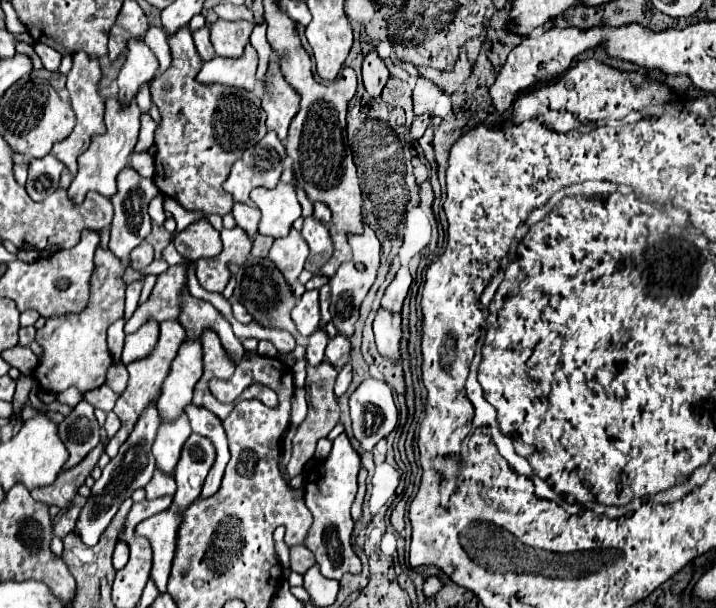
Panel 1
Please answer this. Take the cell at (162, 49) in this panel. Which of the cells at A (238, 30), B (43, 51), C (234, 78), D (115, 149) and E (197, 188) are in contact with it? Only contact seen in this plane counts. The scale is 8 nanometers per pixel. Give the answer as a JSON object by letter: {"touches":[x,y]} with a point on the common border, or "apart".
{"A":"apart","B":"apart","C":"apart","D":"apart","E":{"touches":[171,55]}}

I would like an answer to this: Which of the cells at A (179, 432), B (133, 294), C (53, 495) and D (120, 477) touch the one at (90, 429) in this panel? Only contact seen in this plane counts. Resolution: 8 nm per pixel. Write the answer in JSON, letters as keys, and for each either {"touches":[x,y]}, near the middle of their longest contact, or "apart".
{"A":"apart","B":"apart","C":{"touches":[82,459]},"D":"apart"}

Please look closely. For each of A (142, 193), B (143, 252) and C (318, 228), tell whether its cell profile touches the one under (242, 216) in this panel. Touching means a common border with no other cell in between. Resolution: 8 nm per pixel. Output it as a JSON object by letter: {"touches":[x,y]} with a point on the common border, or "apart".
{"A":"apart","B":"apart","C":"apart"}

